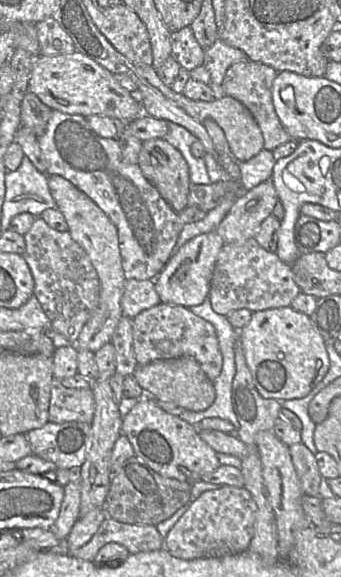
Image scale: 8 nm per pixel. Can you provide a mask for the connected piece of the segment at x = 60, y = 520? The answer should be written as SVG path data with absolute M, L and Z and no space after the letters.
M70 481L64 486L59 515L50 529L60 541L67 539L73 525L80 518L80 495L79 481Z

